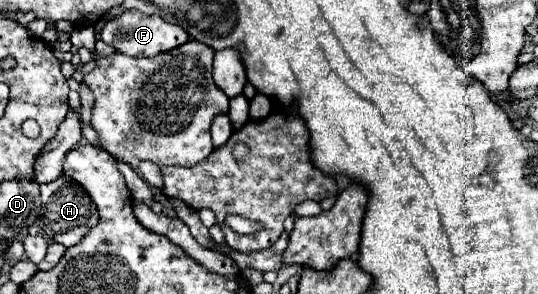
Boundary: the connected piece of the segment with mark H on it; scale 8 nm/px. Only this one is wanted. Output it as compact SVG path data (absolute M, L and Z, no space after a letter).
M60 175L56 181L40 185L40 195L42 195L42 209L36 225L40 233L44 233L44 237L62 243L64 247L76 245L86 235L86 231L98 223L98 209L94 207L94 201L86 193L86 189L76 181L72 181L68 175Z

